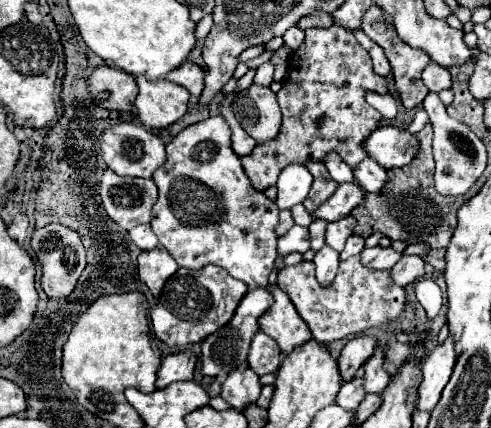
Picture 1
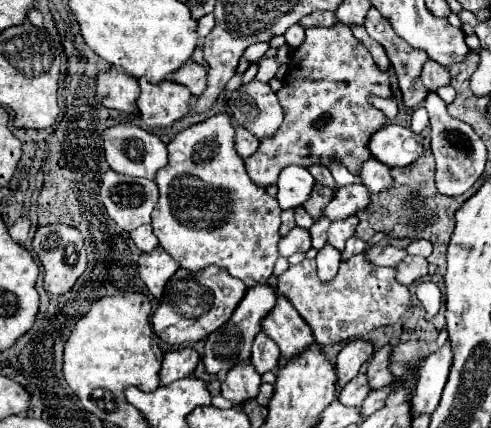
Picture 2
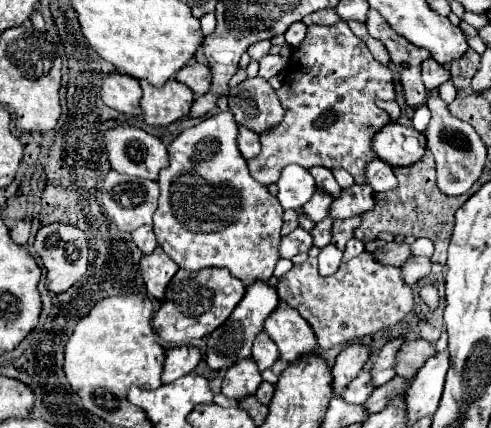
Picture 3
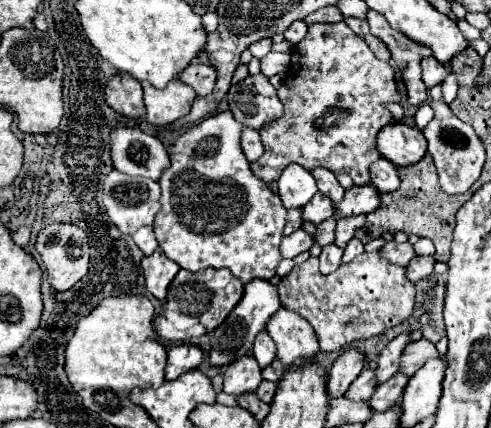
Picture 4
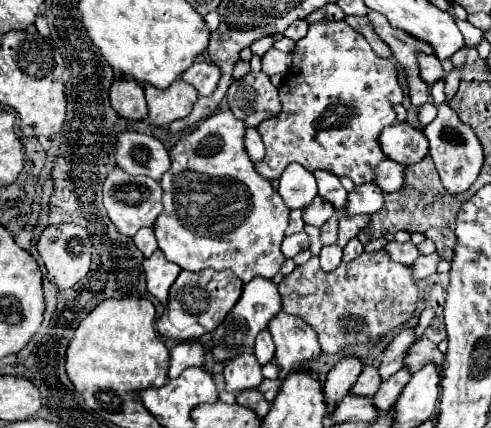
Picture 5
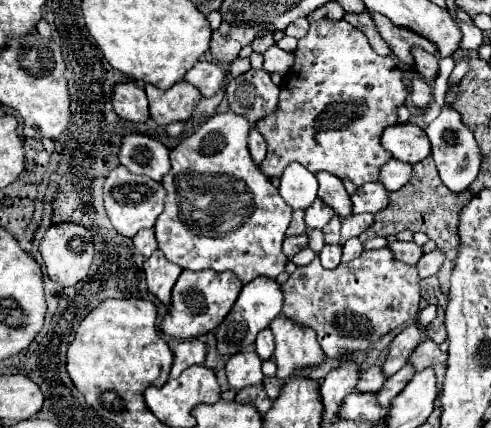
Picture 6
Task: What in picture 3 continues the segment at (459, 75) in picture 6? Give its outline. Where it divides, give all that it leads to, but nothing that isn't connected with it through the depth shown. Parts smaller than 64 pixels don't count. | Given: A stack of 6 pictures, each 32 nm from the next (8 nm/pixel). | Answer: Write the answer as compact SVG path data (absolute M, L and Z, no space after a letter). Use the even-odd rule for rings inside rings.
M452 78L439 88L440 97L447 103L450 104L454 101L457 96L457 89L455 88Z

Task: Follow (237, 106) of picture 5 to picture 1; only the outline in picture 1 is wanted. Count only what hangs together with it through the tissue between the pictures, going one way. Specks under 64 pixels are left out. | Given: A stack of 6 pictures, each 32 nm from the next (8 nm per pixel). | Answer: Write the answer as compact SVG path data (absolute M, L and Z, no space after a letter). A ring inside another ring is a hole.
M252 84L248 90L234 96L232 110L240 126L256 140L256 144L264 144L276 138L282 116L276 94L270 88Z

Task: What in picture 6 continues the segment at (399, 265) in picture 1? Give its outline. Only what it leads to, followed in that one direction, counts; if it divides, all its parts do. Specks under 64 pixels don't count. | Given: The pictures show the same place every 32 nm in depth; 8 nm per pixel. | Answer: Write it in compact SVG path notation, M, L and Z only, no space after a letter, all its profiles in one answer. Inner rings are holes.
M434 250L430 254L424 254L418 262L416 262L416 268L418 268L418 278L428 278L432 274L438 272L438 268L442 266L444 262L444 254L440 250Z

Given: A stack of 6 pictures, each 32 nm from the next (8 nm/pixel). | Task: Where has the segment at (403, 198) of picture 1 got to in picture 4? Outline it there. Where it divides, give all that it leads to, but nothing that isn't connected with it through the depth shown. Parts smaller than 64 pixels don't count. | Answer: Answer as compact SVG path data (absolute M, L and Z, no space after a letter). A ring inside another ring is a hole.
M426 153L426 156L416 164L416 166L404 166L400 168L400 188L396 192L380 194L380 208L376 212L366 214L366 224L356 230L356 238L360 238L364 244L372 238L380 238L384 232L396 234L416 234L430 238L436 246L434 260L436 262L446 262L450 256L450 242L452 242L452 232L454 232L454 216L458 208L472 198L474 192L464 192L460 196L448 196L446 192L440 192L438 186L438 175L432 156Z

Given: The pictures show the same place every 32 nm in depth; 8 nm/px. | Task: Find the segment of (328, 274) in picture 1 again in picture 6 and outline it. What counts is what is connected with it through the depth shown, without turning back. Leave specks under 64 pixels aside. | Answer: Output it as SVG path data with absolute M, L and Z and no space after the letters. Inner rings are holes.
M324 246L322 248L322 252L318 254L318 258L320 258L320 262L322 262L322 266L326 268L326 270L332 270L332 268L336 268L338 264L340 264L340 258L342 258L342 246Z

